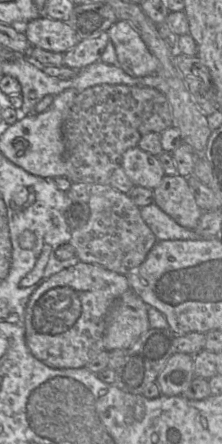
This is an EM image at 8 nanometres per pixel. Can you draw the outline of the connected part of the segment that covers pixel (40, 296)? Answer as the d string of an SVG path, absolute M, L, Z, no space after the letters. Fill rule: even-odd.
M79 261L45 280L31 294L24 317L25 343L30 353L51 368L82 368L104 349L106 316L125 292L131 290L126 275L108 270L100 265Z

